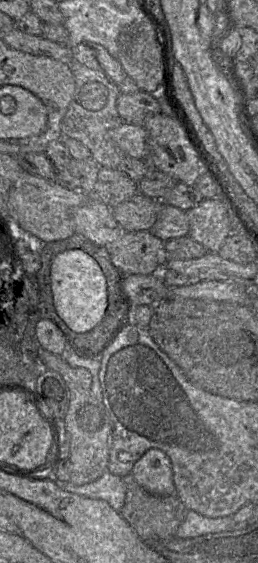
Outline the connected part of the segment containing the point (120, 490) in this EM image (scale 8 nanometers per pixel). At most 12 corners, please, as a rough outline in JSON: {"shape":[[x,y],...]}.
{"shape":[[109,471],[88,484],[56,485],[104,500],[117,512],[125,502],[126,480]]}

